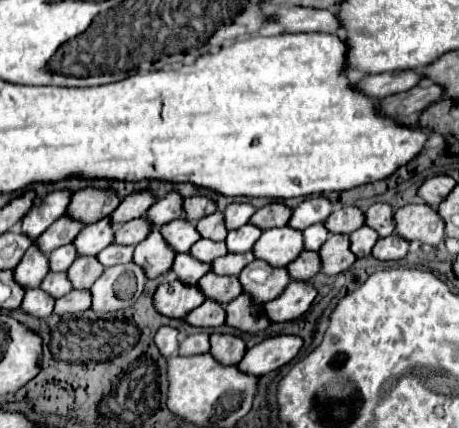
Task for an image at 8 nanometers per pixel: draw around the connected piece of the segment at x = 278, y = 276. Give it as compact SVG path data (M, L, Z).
M254 260L238 276L244 292L250 292L254 302L270 302L282 294L284 286L290 284L290 274L286 268L274 268L268 262Z

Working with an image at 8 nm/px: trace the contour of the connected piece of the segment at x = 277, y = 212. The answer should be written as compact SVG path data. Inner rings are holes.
M270 202L266 206L262 206L252 218L250 222L262 230L268 230L268 228L276 228L276 226L286 226L288 220L290 220L290 214L292 214L292 208L288 208L286 204L282 202Z

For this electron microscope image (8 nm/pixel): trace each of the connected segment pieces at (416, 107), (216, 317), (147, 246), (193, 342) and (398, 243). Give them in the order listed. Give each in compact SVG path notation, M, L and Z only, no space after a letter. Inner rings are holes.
M428 82L384 98L380 102L380 108L388 118L394 118L404 124L414 124L418 120L418 114L422 114L430 104L438 100L442 100L442 86L434 86L434 82Z
M206 300L202 306L198 306L186 316L186 322L190 322L192 326L200 326L200 328L216 328L226 322L224 318L226 318L224 306L214 300Z
M152 230L144 242L136 244L132 260L146 270L148 278L158 278L160 274L170 270L174 258L176 254L174 250L170 250L170 246L166 246L160 230Z
M198 332L192 336L186 336L180 342L180 356L194 356L210 350L210 334L208 332Z
M390 234L386 238L380 238L372 250L372 256L378 260L400 260L408 254L410 242L402 238L400 234Z

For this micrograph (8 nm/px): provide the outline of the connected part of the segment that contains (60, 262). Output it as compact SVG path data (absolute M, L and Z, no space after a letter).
M66 244L66 246L50 252L50 270L56 270L56 272L68 270L74 260L76 260L74 244Z

